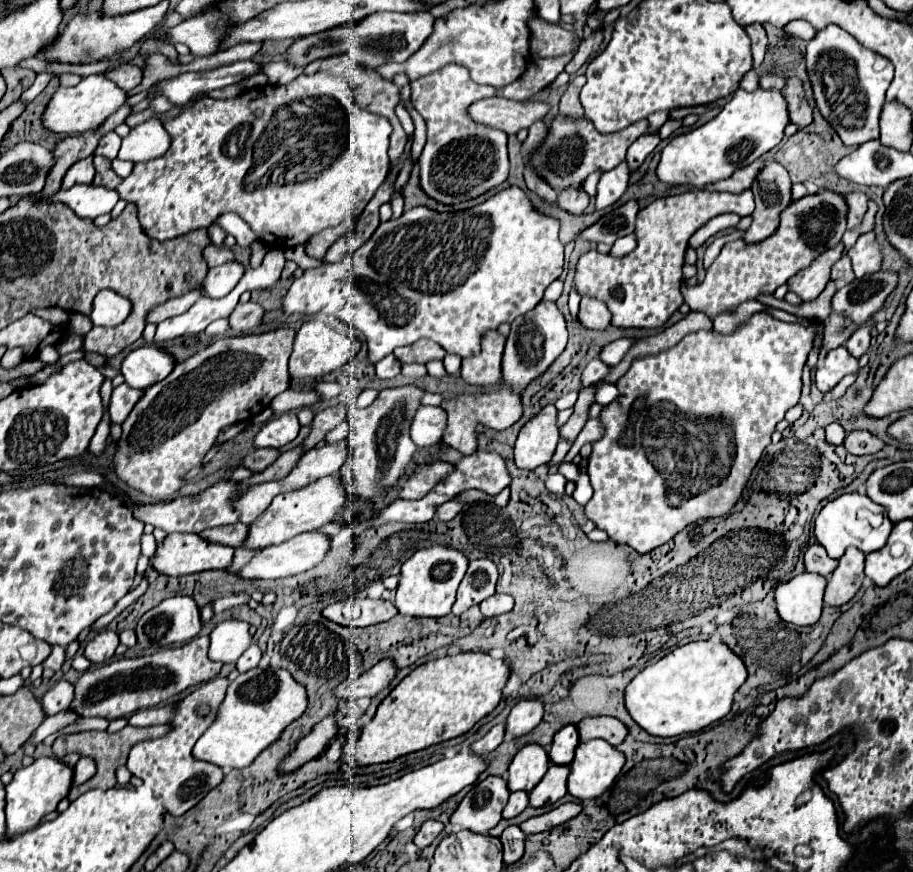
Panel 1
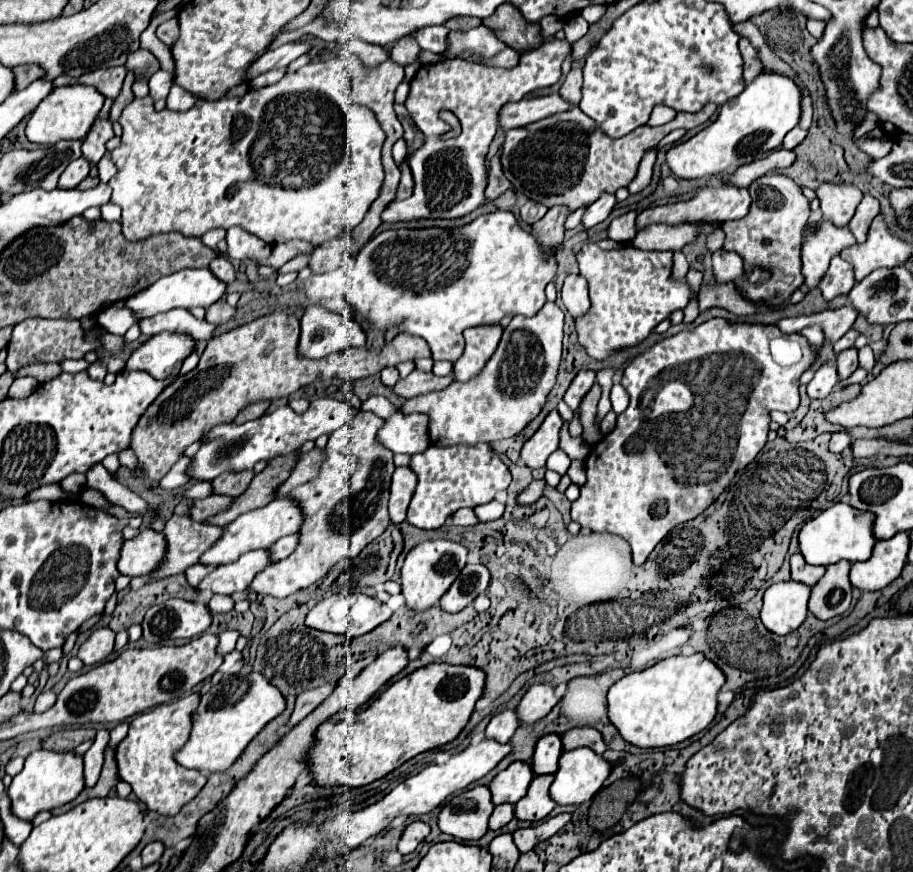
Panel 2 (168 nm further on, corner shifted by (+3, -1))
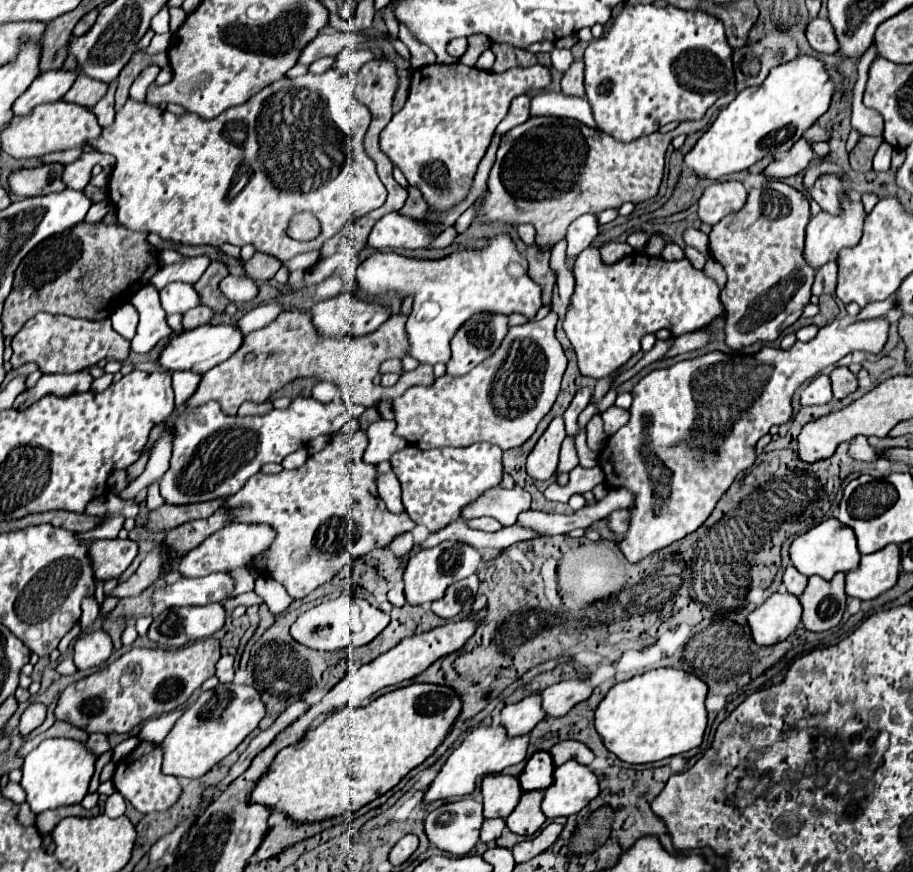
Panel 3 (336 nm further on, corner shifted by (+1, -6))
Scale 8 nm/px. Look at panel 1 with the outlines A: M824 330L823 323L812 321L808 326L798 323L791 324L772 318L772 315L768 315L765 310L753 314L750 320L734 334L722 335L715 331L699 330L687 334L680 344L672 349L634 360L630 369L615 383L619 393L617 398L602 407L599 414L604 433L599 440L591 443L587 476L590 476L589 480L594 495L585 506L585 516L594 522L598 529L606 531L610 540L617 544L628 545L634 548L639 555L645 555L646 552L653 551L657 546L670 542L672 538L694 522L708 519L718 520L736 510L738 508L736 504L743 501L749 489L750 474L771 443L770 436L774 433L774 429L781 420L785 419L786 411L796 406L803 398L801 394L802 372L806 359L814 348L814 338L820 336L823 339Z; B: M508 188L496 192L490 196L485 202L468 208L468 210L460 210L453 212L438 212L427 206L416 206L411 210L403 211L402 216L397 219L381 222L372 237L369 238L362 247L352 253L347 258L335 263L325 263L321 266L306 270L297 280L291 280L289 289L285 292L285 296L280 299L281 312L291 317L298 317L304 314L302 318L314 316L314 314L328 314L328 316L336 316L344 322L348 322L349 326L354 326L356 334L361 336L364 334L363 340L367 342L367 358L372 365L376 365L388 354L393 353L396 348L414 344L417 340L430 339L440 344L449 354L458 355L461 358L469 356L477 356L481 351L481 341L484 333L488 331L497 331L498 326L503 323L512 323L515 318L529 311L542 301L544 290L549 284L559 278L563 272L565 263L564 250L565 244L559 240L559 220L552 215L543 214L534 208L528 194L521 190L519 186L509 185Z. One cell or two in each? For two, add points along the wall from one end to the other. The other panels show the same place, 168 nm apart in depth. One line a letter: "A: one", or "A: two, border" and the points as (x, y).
A: one
B: one

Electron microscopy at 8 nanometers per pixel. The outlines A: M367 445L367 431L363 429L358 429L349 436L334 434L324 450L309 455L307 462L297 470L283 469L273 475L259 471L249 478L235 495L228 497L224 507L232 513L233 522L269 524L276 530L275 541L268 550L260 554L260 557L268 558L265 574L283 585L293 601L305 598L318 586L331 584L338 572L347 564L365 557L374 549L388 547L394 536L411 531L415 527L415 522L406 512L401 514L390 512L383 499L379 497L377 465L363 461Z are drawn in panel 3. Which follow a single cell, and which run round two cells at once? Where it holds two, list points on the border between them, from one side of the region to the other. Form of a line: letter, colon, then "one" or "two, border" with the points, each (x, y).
A: one

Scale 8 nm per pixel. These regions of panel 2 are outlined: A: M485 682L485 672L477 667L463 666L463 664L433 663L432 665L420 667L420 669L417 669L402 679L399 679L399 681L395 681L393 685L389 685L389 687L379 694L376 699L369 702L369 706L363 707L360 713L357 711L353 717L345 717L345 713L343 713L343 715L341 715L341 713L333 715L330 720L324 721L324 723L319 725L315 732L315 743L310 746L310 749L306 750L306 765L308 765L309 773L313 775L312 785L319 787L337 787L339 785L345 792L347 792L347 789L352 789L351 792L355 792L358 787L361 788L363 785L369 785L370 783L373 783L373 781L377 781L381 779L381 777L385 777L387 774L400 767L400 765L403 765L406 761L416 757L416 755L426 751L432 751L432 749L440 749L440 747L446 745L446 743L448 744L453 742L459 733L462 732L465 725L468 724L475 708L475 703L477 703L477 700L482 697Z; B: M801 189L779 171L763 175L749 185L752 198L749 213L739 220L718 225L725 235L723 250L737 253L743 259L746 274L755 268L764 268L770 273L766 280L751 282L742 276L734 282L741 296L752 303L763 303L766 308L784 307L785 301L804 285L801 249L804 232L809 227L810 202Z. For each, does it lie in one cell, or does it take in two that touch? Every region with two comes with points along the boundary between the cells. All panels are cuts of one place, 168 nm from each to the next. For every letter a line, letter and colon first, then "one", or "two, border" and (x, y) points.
A: one
B: one

